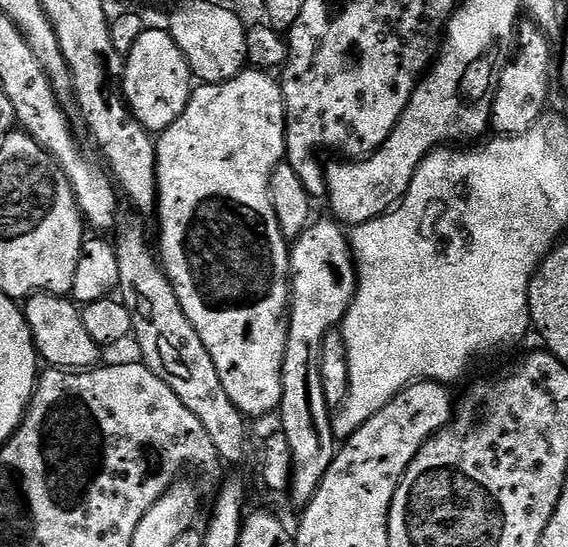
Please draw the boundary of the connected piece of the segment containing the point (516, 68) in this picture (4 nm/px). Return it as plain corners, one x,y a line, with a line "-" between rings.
530,19
520,20
513,38
515,54
507,66
497,73
497,84
491,97
489,125
496,134
516,137
518,133
534,127
548,108
548,94
551,84
551,49
547,43
548,34
543,33

